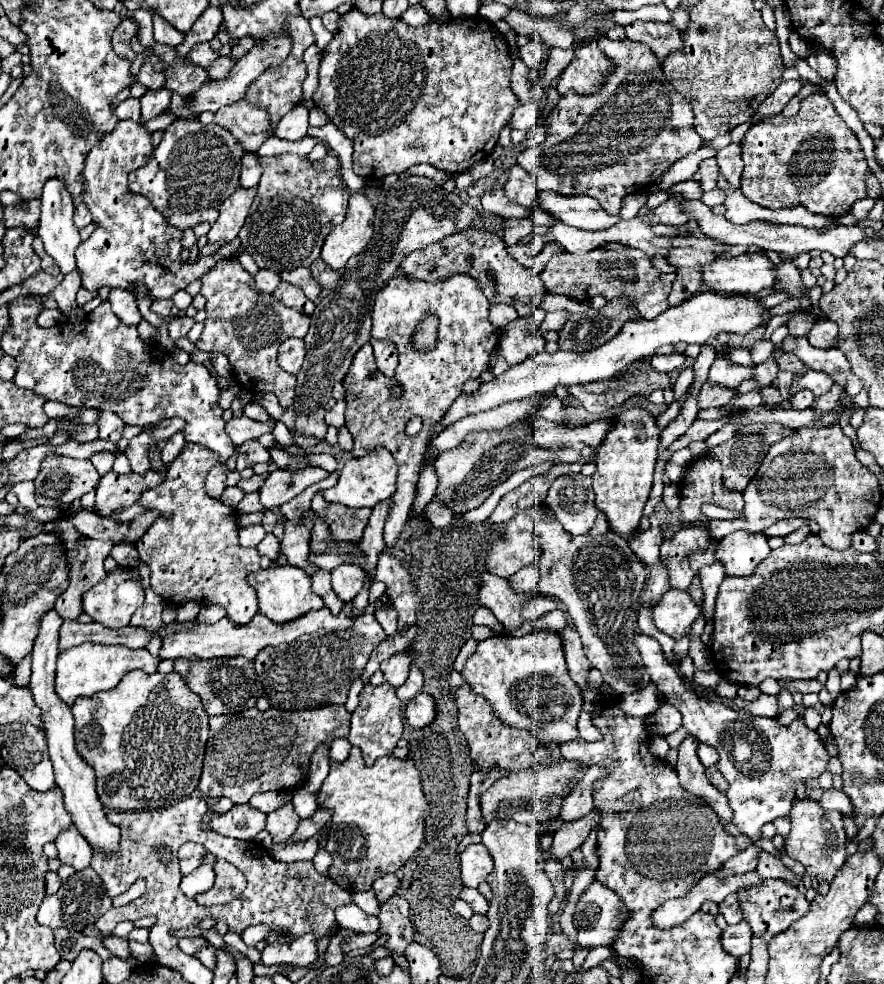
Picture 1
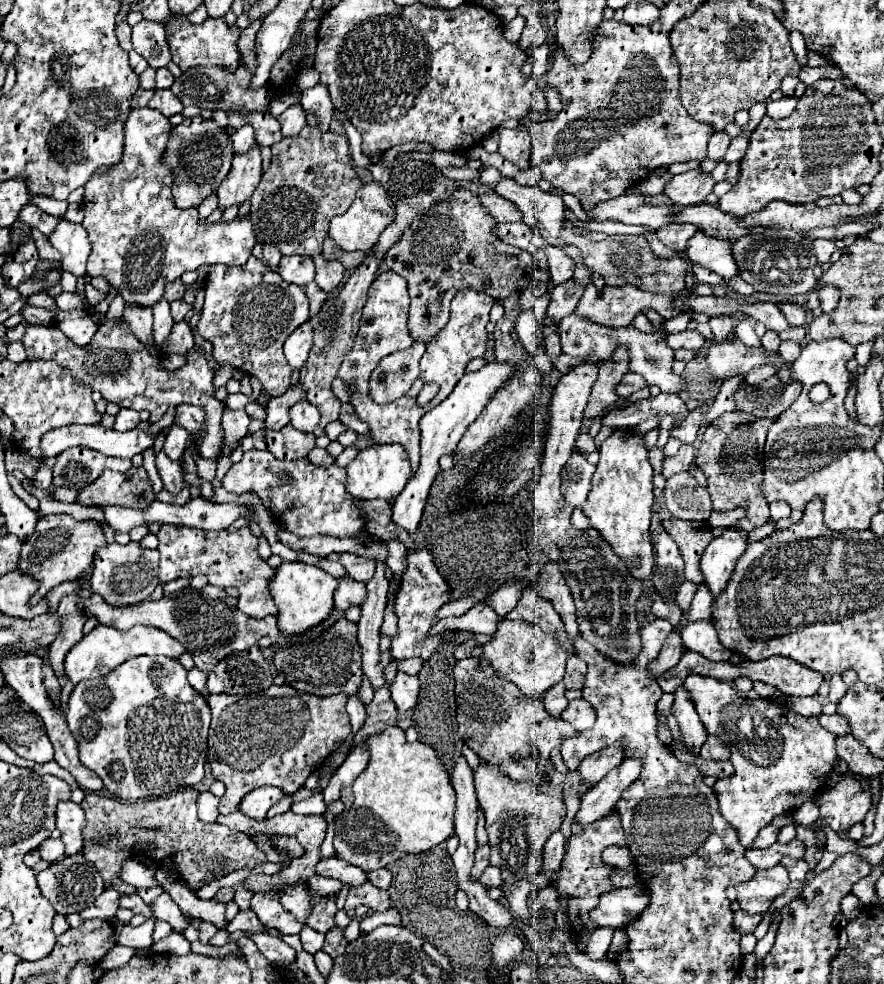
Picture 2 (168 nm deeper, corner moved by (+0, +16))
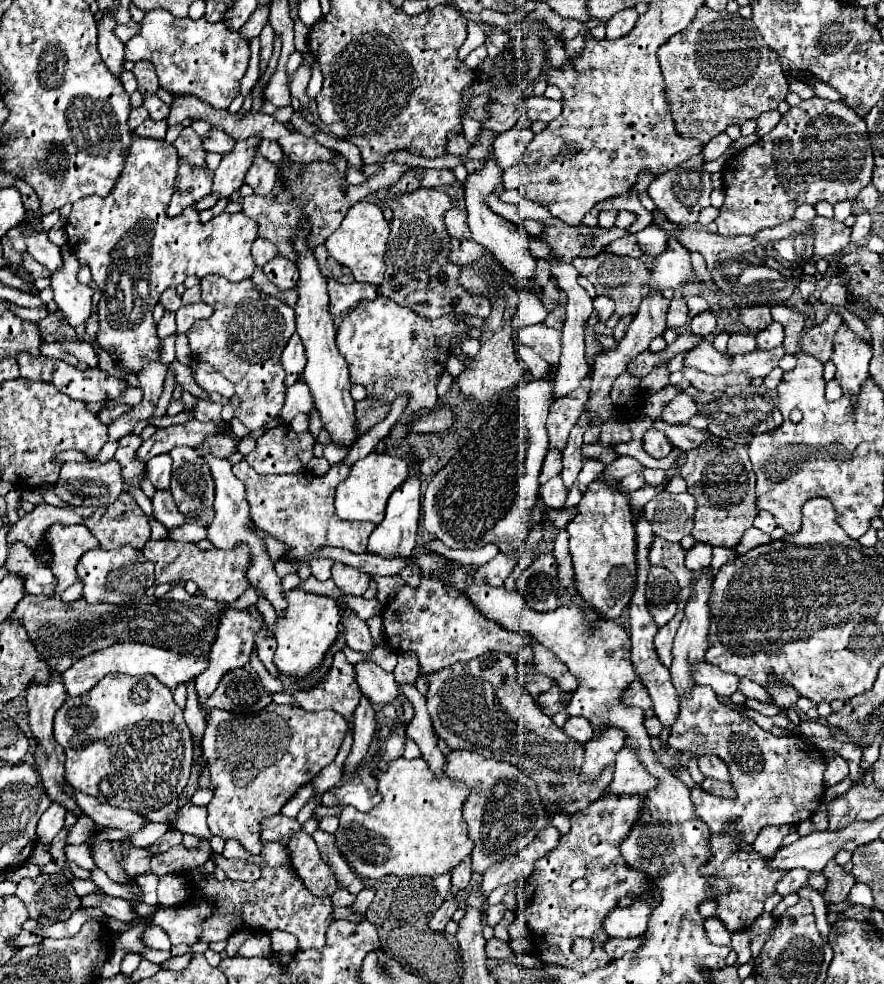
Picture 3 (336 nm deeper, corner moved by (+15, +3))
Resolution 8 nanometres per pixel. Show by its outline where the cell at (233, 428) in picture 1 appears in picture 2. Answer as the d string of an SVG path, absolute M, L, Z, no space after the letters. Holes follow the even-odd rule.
M300 386L290 388L284 396L278 396L278 398L268 400L268 404L266 404L266 420L264 420L266 422L266 428L278 430L278 428L286 426L290 422L288 408L292 404L296 404L298 400L304 400L304 390Z

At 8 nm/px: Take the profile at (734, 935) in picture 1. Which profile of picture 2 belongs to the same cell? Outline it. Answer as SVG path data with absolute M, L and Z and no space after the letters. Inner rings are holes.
M744 910L734 912L734 928L740 934L752 934L760 924L760 920L762 920L762 914L748 914Z

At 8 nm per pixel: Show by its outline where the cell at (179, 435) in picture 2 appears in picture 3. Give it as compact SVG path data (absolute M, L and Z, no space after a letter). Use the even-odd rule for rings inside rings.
M167 453L151 457L147 461L147 477L159 491L169 491L169 479L171 479L171 457Z

